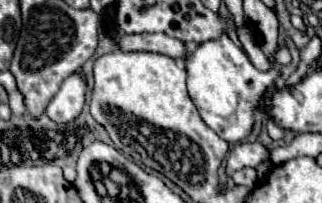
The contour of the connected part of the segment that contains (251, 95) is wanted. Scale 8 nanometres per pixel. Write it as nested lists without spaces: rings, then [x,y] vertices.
[[[228,35],[198,45],[198,49],[186,57],[186,71],[188,93],[198,113],[202,115],[204,123],[228,143],[242,143],[252,133],[258,103],[268,85],[272,85],[278,76],[275,68],[258,71],[250,63],[248,55],[240,47],[236,47]]]

